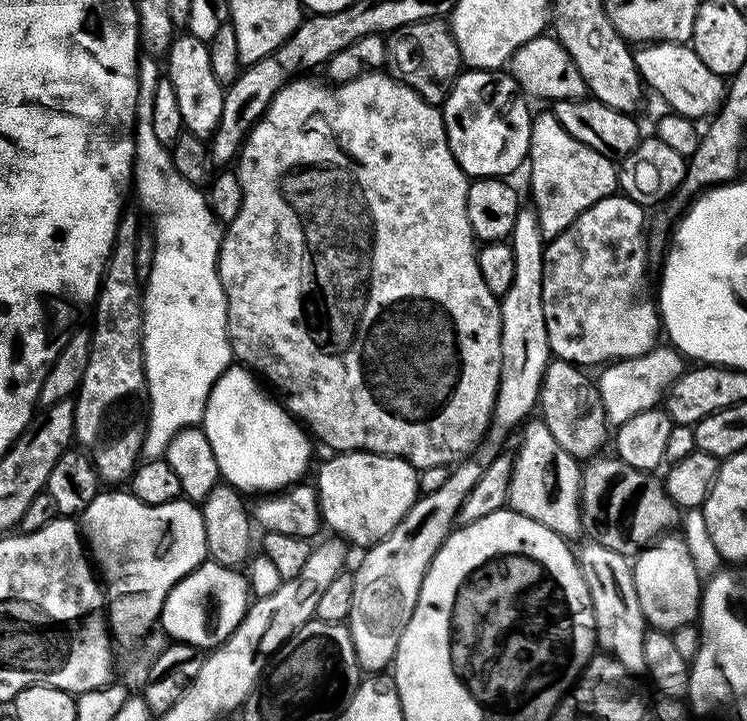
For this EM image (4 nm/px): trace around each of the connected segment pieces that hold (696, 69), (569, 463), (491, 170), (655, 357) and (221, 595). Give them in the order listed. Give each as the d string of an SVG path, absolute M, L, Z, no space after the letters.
M661 40L637 47L634 55L643 83L651 91L653 88L670 107L676 108L677 117L698 122L703 116L711 118L720 111L726 95L725 77L714 74L714 70L698 58L691 43L675 44Z
M536 418L525 423L522 431L524 437L512 462L507 507L526 518L534 518L534 522L542 522L542 526L565 538L581 535L584 532L584 522L580 517L581 461L566 454L566 450L554 442L554 434L550 434L543 420Z
M464 70L453 82L442 105L444 129L458 166L470 178L508 178L519 164L521 167L525 163L533 113L522 113L520 120L516 117L512 95L517 92L515 77L504 70Z
M668 344L657 345L648 351L647 354L638 358L619 360L605 365L599 371L601 372L600 376L597 375L596 385L599 390L599 396L602 398L604 413L607 415L609 423L614 426L619 426L628 421L634 414L657 407L663 399L664 393L672 387L673 382L676 381L685 370L685 359L675 348Z
M208 558L204 563L197 566L186 578L182 578L168 591L166 602L160 611L159 627L164 627L164 632L173 641L182 644L193 644L195 648L201 650L211 650L224 644L238 630L242 618L248 613L250 603L250 589L248 587L248 577L243 571L227 568L217 564L215 560Z

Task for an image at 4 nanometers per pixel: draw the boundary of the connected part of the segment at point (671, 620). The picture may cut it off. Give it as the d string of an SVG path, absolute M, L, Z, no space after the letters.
M668 534L651 543L639 556L635 557L632 564L634 586L638 590L638 602L642 606L642 614L649 625L656 630L675 630L691 624L697 619L700 610L700 597L702 595L702 579L696 569L696 560L688 549L684 540L679 540L676 534Z

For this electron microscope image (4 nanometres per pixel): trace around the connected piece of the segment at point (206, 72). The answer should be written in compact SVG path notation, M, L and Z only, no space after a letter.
M191 34L177 35L168 47L166 63L166 78L174 86L174 94L178 94L178 110L182 110L185 129L201 138L211 137L222 118L225 85L214 78L207 43Z

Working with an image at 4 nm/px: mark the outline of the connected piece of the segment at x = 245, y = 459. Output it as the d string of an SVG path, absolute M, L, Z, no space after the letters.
M229 366L214 382L212 392L208 396L208 404L204 407L202 427L214 450L220 475L227 483L244 494L275 494L305 479L304 471L312 460L314 440L303 423L295 419L279 399L271 400L260 389L259 383L261 384L261 381L249 369Z

